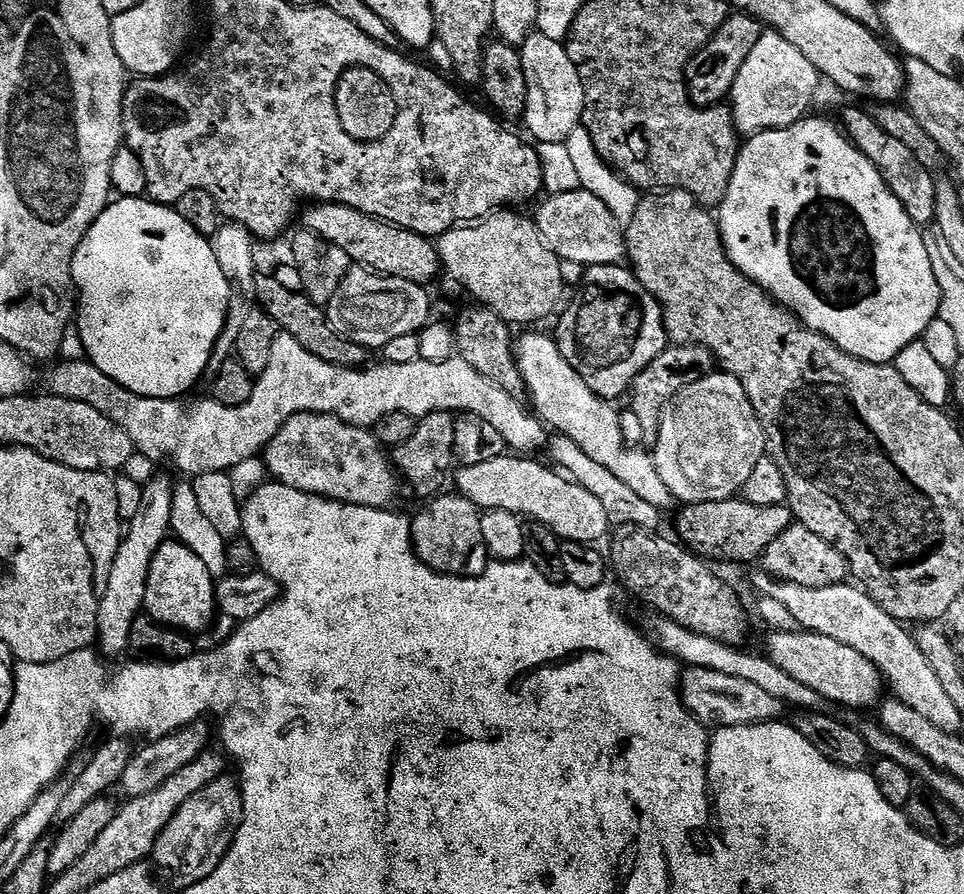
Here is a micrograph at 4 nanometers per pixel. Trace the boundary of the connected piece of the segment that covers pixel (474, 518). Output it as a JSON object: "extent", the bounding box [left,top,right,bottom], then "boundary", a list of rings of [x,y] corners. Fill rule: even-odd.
{"extent":[412,494,490,576],"boundary":[[[437,494],[427,501],[428,504],[412,521],[412,548],[416,556],[435,572],[447,576],[480,576],[489,566],[490,557],[486,538],[482,538],[482,512],[474,502],[465,496]]]}

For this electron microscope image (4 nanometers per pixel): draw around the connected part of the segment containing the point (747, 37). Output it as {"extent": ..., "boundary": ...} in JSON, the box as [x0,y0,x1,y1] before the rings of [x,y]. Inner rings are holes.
{"extent":[684,11,762,108],"boundary":[[[733,11],[727,22],[712,35],[712,41],[702,50],[693,54],[688,69],[684,72],[684,83],[688,85],[688,97],[699,108],[720,106],[731,97],[734,78],[738,78],[738,70],[742,70],[742,62],[750,58],[750,50],[758,42],[762,34],[762,25],[759,20],[747,12]]]}

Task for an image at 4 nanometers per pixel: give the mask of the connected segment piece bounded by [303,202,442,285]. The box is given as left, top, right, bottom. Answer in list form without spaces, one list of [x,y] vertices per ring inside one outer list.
[[[316,202],[311,205],[308,213],[305,211],[303,227],[309,232],[318,234],[334,246],[342,246],[348,257],[357,265],[372,269],[373,272],[382,272],[386,276],[406,278],[415,284],[427,285],[436,275],[441,275],[442,265],[437,245],[429,237],[414,234],[409,228],[399,228],[396,224],[389,224],[387,220],[377,220],[374,216],[368,216],[357,208],[351,208],[348,204],[333,204],[331,202]]]

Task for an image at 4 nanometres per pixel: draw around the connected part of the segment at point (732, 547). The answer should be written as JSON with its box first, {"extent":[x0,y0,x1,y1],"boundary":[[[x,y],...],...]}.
{"extent":[675,498,794,561],"boundary":[[[743,498],[684,504],[681,509],[680,517],[676,520],[677,534],[675,535],[679,537],[685,548],[709,561],[759,561],[770,546],[770,542],[774,542],[778,534],[785,532],[794,523],[791,508],[784,504],[758,506]]]}

